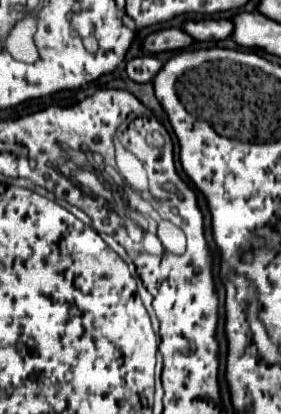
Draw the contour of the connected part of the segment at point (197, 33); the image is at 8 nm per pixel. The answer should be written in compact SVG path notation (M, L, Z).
M188 20L182 26L184 32L188 32L194 40L226 40L234 32L232 20Z

